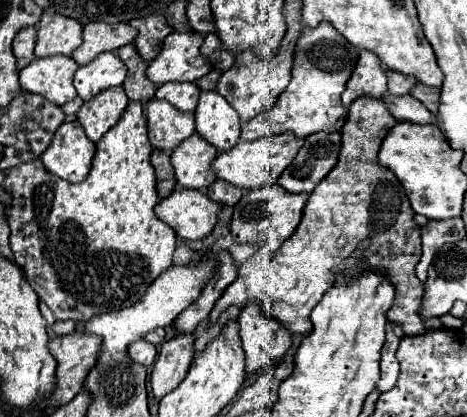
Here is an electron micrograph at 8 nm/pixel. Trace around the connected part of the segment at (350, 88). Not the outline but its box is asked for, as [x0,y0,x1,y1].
[341,49,387,109]

